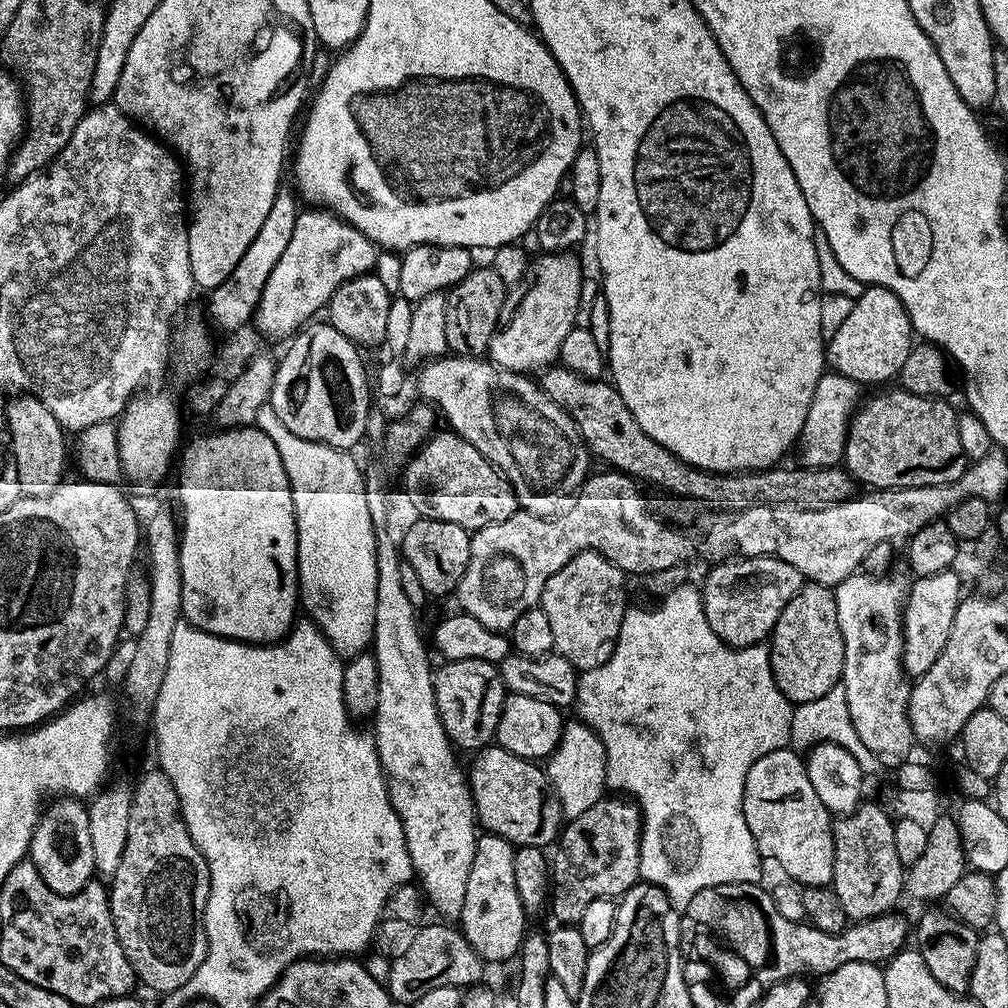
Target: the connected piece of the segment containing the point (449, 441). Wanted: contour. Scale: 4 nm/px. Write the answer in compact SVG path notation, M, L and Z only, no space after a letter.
M451 430L437 431L428 437L416 450L415 456L404 465L402 475L404 475L404 488L408 491L408 500L417 508L421 517L429 520L441 520L442 522L454 522L458 526L475 530L485 528L494 522L506 522L506 518L513 516L518 511L516 495L508 480L498 469L470 442L466 442Z

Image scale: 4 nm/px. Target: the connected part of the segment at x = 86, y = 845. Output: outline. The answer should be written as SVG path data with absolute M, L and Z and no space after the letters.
M76 798L53 799L43 809L28 850L32 864L38 874L42 874L42 882L46 882L54 894L78 894L87 884L93 883L96 870L87 807Z

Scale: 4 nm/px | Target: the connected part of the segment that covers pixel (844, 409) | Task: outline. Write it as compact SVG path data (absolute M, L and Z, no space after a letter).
M828 370L825 371L822 378L818 378L818 386L814 386L814 398L810 398L810 410L806 410L806 422L802 426L802 434L800 435L798 441L798 452L800 448L800 460L799 463L805 468L835 468L844 459L844 447L848 441L848 426L852 423L852 418L854 413L857 411L858 405L861 403L862 395L860 396L860 391L862 391L862 385L858 381L851 380L850 377L841 376L839 373Z

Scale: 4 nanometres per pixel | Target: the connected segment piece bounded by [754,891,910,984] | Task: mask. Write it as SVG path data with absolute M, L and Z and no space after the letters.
M771 891L759 896L754 902L754 907L760 911L760 916L764 920L768 940L768 949L763 952L767 959L759 968L772 974L778 972L778 978L774 978L775 984L792 976L803 977L808 974L804 972L813 972L818 978L824 978L828 973L850 962L866 962L880 966L904 951L910 940L910 920L908 924L907 918L900 910L878 914L869 920L849 923L843 932L823 932L807 922L784 917L778 911L778 906L774 906Z

